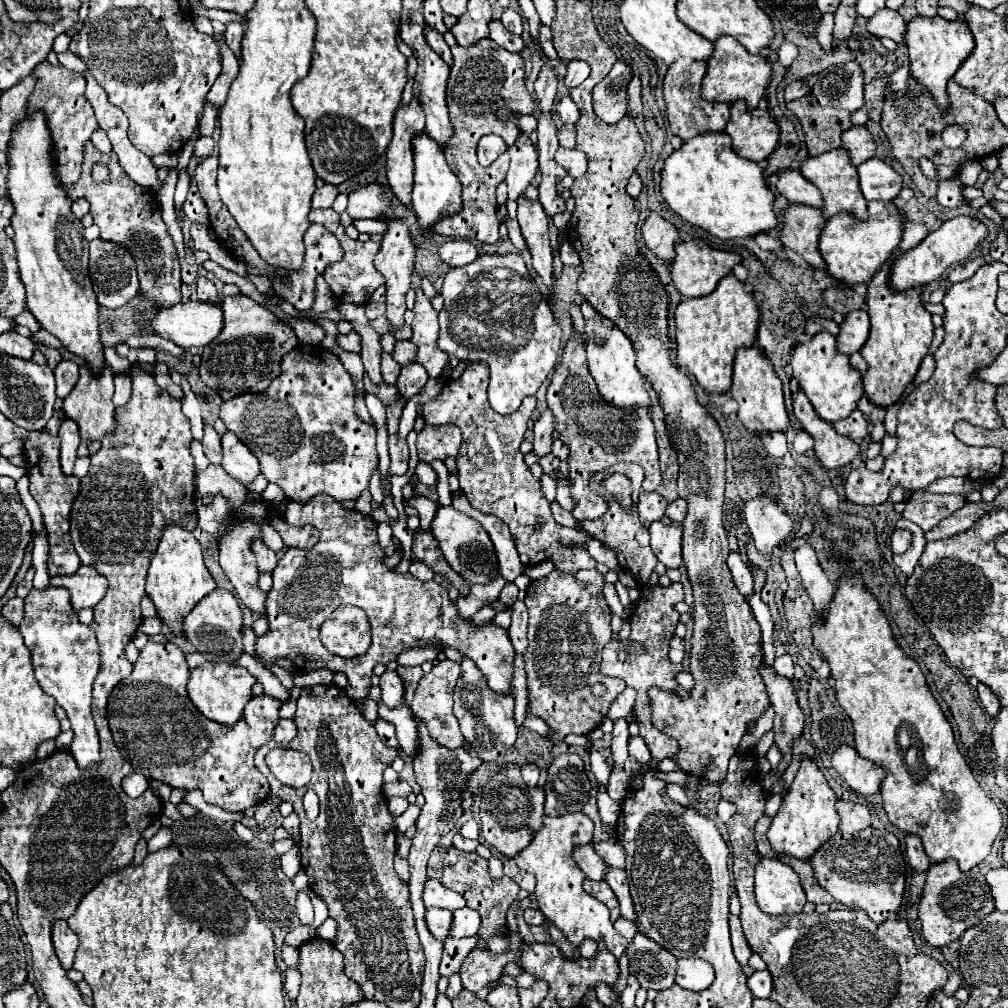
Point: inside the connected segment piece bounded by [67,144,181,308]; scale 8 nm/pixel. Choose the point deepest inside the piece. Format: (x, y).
(128, 214)

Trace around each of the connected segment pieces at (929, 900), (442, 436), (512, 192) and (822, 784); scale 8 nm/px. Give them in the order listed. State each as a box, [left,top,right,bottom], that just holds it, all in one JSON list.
[[919,860,995,948],[417,424,461,464],[505,132,539,200],[767,758,839,862]]

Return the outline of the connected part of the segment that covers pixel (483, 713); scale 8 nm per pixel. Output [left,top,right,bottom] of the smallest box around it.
[453,656,517,762]

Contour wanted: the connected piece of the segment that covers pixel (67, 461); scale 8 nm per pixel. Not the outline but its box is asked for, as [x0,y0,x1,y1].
[59,418,79,476]

